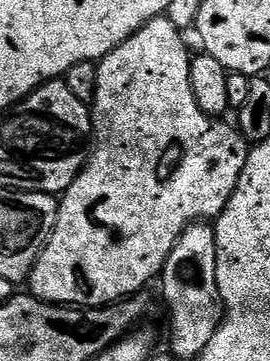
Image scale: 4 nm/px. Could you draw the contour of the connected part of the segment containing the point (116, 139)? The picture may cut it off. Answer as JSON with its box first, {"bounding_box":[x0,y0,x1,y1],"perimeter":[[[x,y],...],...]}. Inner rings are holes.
{"bounding_box":[27,17,251,307],"perimeter":[[[158,17],[140,27],[130,39],[120,43],[111,54],[97,63],[97,88],[91,104],[95,146],[92,148],[88,163],[60,196],[55,229],[47,245],[41,250],[41,256],[27,280],[28,290],[44,303],[56,303],[67,307],[103,307],[107,303],[116,303],[144,292],[141,290],[152,279],[154,282],[160,276],[167,257],[171,257],[171,249],[175,249],[179,237],[189,225],[198,221],[216,220],[217,216],[223,213],[227,201],[231,201],[235,187],[239,185],[243,165],[247,165],[251,144],[249,140],[243,138],[232,122],[224,123],[226,121],[224,118],[208,115],[203,113],[203,109],[199,109],[199,101],[195,101],[195,93],[191,89],[191,50],[189,51],[181,35],[184,34],[168,17]]]}

